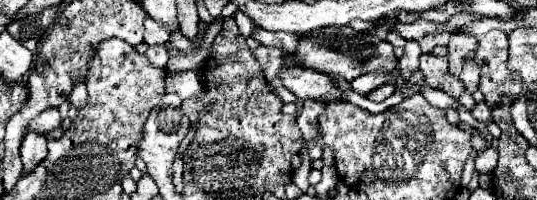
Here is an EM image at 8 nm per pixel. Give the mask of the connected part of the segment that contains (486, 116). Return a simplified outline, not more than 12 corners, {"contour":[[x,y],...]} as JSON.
{"contour":[[484,102],[476,104],[472,116],[490,124],[494,122],[492,112]]}

